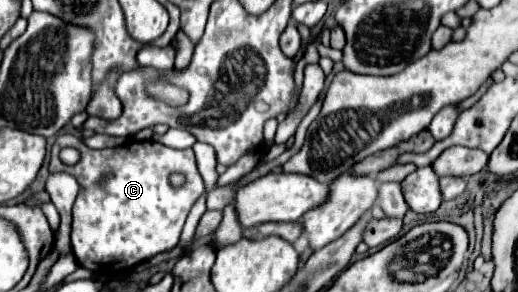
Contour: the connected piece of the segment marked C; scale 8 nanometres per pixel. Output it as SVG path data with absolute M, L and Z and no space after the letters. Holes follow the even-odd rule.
M64 134L58 136L52 146L49 172L68 172L76 176L84 188L72 210L72 252L78 262L92 272L128 270L160 252L172 250L180 240L192 204L204 192L204 180L196 168L194 150L174 150L154 140L92 150L84 146L80 138ZM66 146L80 150L82 158L76 166L66 166L61 162L60 150ZM172 172L186 174L188 180L182 188L170 186L168 176ZM102 176L110 178L100 188L98 180Z

